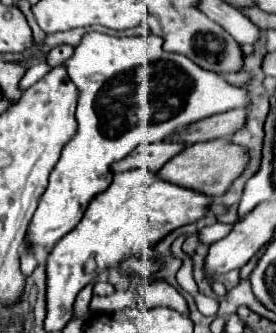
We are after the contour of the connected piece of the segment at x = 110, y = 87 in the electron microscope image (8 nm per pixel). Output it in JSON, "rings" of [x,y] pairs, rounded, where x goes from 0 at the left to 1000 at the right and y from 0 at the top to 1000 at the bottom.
{"rings":[[[326,96],[275,138],[275,156],[239,180],[246,222],[283,264],[283,324],[275,366],[283,390],[268,414],[232,438],[210,492],[181,523],[181,553],[145,595],[145,613],[116,649],[94,727],[116,739],[152,739],[181,751],[225,709],[239,709],[297,655],[326,601],[377,577],[406,553],[399,492],[464,468],[514,426],[580,426],[667,378],[688,378],[732,354],[841,330],[884,324],[906,312],[899,276],[884,264],[826,252],[812,234],[717,204],[696,180],[659,162],[601,156],[587,144],[587,114],[536,108],[391,108]]]}

